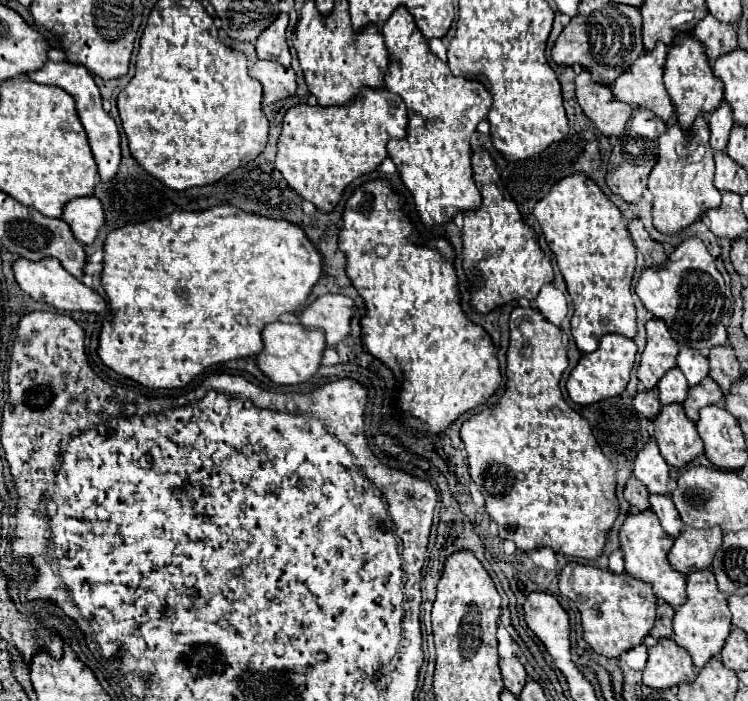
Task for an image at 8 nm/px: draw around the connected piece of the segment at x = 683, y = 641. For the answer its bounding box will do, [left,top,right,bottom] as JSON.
[672,570,732,668]

